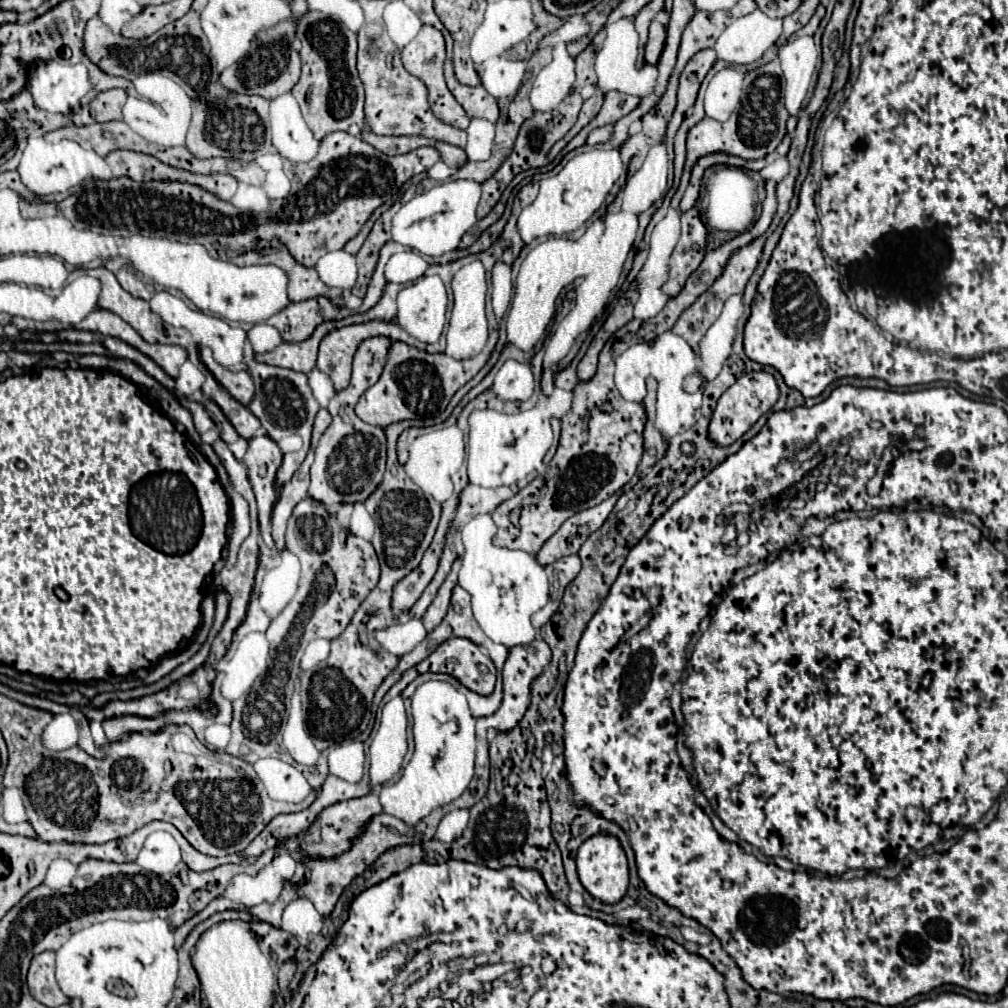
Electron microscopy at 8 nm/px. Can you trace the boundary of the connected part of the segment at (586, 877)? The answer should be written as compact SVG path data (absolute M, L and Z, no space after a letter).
M598 832L588 840L584 840L582 846L578 848L576 864L578 864L580 882L594 898L598 898L604 904L614 904L622 900L622 896L628 890L628 858L616 836L608 832Z

